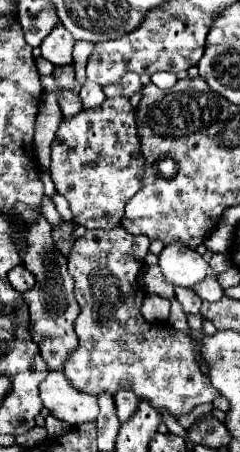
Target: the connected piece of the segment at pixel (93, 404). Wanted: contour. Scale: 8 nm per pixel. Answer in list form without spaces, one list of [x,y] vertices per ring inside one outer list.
[[[49,372],[45,382],[41,382],[41,400],[55,418],[61,418],[69,425],[70,422],[97,422],[97,398],[73,390],[63,372]]]

